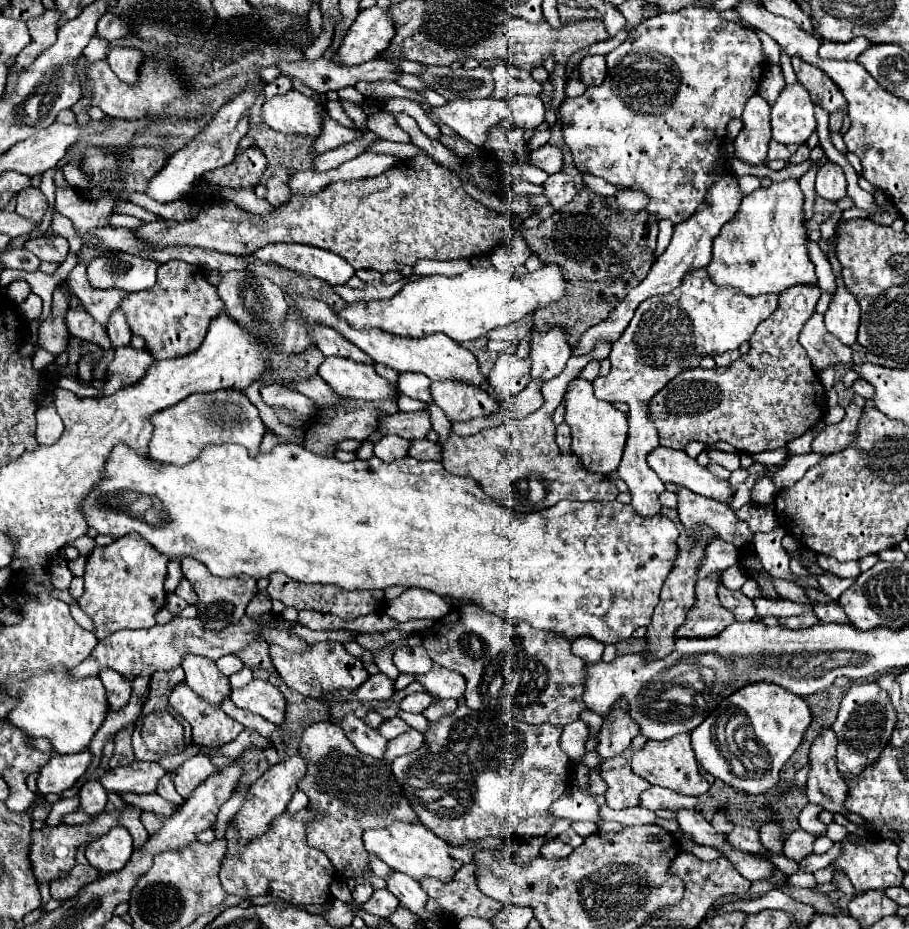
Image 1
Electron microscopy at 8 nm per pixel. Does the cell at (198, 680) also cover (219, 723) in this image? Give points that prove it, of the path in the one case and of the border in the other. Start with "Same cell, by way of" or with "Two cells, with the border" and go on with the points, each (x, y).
Two cells, with the border (183, 682), (186, 685), (189, 685), (190, 689), (194, 693), (197, 693), (202, 699), (209, 701), (215, 708), (221, 708)

